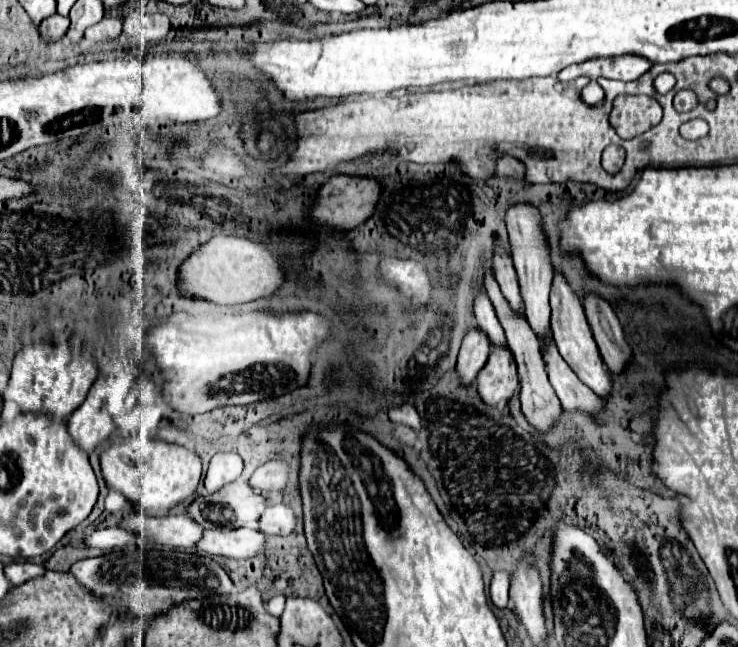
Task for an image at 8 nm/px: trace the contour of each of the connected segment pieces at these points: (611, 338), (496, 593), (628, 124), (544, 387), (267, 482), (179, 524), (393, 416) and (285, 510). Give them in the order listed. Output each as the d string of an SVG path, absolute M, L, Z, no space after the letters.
M586 290L584 296L584 310L586 310L586 318L590 322L594 340L600 348L600 354L606 362L606 366L612 372L620 372L626 362L632 356L632 350L628 346L628 342L624 340L622 334L622 326L614 314L614 310L610 308L610 304L600 298L598 294L592 294Z
M494 572L492 584L490 584L490 598L496 608L506 608L508 606L508 586L510 578L506 572Z
M620 96L614 100L610 124L622 139L629 140L656 126L663 109L652 96Z
M486 270L486 274L484 274L484 288L486 288L486 292L488 292L488 296L490 296L492 304L494 304L496 316L498 316L502 328L504 328L504 334L506 334L506 342L508 342L508 346L510 346L510 350L514 354L514 360L518 364L518 374L522 378L520 380L520 384L522 384L522 390L520 390L522 412L526 414L528 422L534 428L550 430L556 424L556 420L558 420L558 416L562 412L562 406L560 406L560 400L556 398L554 388L548 382L548 376L546 376L546 370L544 370L544 360L542 360L540 350L538 350L538 338L536 338L534 330L530 328L530 324L526 320L526 314L524 312L514 312L510 308L510 304L502 296L500 286L498 286L498 282L496 282L496 278L494 278L494 274L490 270Z
M272 460L272 462L266 462L264 466L260 466L252 478L250 478L250 486L256 490L256 492L270 492L270 490L282 490L286 486L286 476L288 472L288 466L280 460Z
M144 510L128 514L120 528L138 534L140 538L156 544L164 544L170 548L192 548L202 536L202 528L192 522L186 514L180 516L148 516Z
M412 404L396 406L388 414L390 414L390 420L396 422L396 424L406 424L406 426L412 426L414 430L420 428L420 416L418 416L418 412Z
M284 504L268 506L258 520L258 528L264 534L290 534L294 530L294 512Z

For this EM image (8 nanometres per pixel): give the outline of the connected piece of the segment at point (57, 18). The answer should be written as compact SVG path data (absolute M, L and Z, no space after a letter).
M54 14L52 18L46 18L46 20L40 24L40 34L42 34L46 40L56 42L56 40L60 40L60 38L66 34L68 26L70 26L70 18L64 18L64 16L60 16L60 14Z

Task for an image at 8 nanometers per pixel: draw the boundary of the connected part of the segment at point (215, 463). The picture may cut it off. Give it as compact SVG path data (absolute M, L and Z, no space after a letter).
M234 452L214 454L204 478L204 486L208 492L216 492L224 484L236 480L242 472L242 458Z

